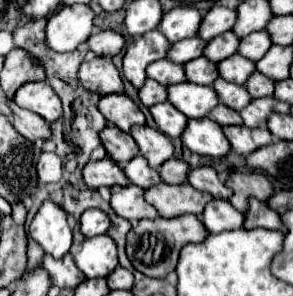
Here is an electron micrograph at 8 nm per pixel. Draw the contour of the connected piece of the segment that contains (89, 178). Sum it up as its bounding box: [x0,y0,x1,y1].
[82,159,128,189]

